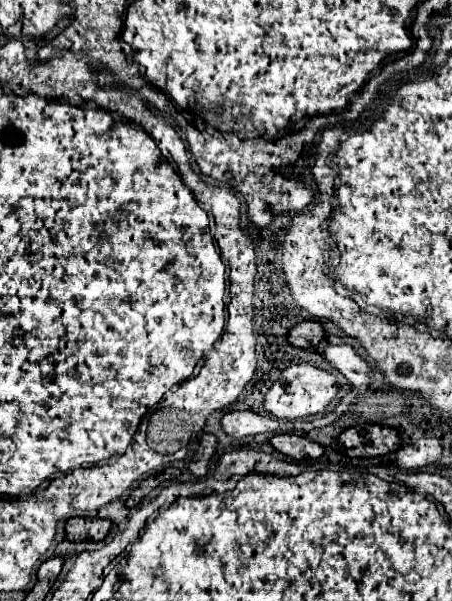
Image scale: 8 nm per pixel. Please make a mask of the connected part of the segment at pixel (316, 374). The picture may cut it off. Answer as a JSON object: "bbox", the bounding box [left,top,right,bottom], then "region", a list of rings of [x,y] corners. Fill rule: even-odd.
{"bbox":[263,363,337,419],"region":[[[301,363],[281,371],[277,381],[263,397],[263,407],[267,413],[271,413],[277,419],[303,419],[307,415],[321,413],[335,395],[337,395],[337,383],[331,373],[309,363]]]}

